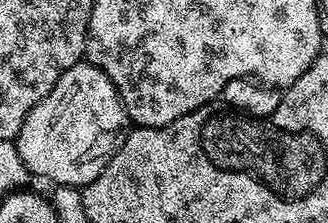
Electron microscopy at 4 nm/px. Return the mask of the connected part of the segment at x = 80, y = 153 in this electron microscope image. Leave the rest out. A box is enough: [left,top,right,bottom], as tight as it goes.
[16,62,131,186]

